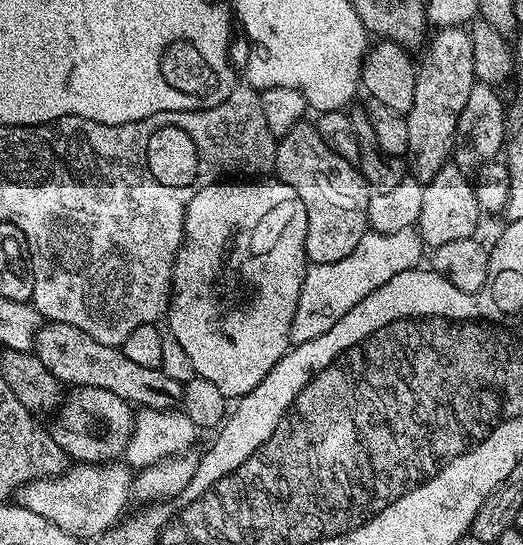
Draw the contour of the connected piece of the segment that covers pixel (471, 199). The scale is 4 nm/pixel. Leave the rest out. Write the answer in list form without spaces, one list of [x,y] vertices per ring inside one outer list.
[[[450,162],[442,166],[435,178],[424,181],[423,207],[419,209],[415,227],[430,249],[447,246],[447,242],[471,240],[478,235],[477,223],[483,217],[483,211],[476,201],[474,181],[465,176],[468,176],[466,169],[460,168],[456,162]]]

